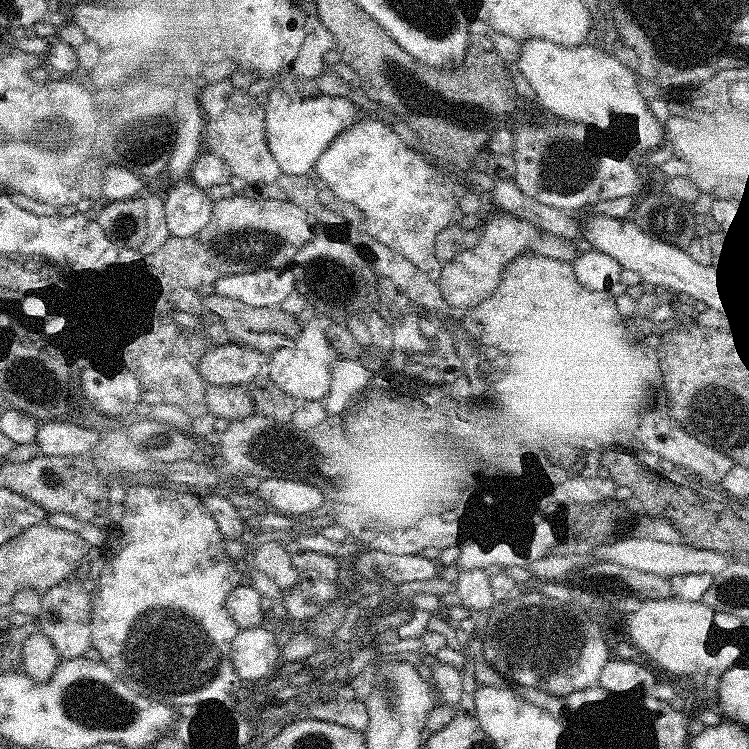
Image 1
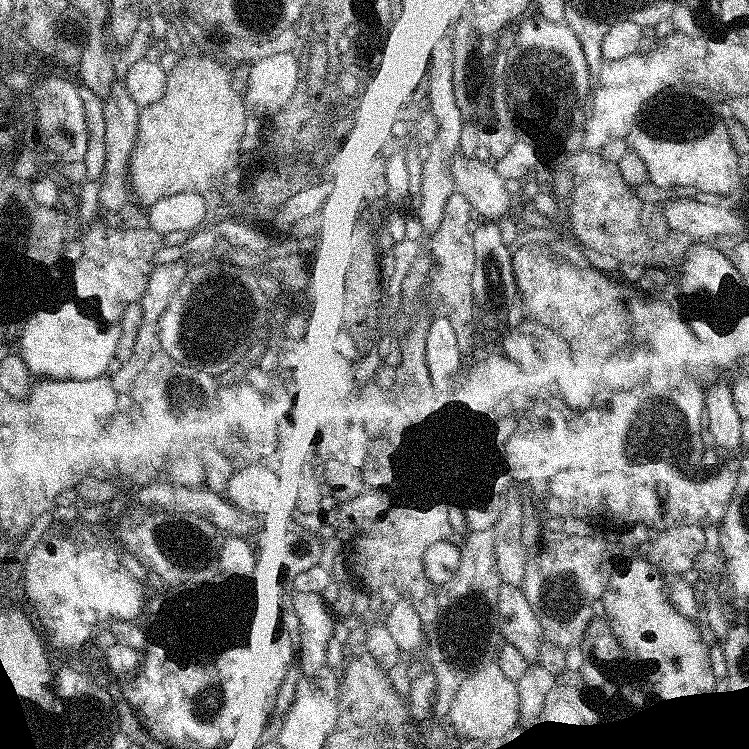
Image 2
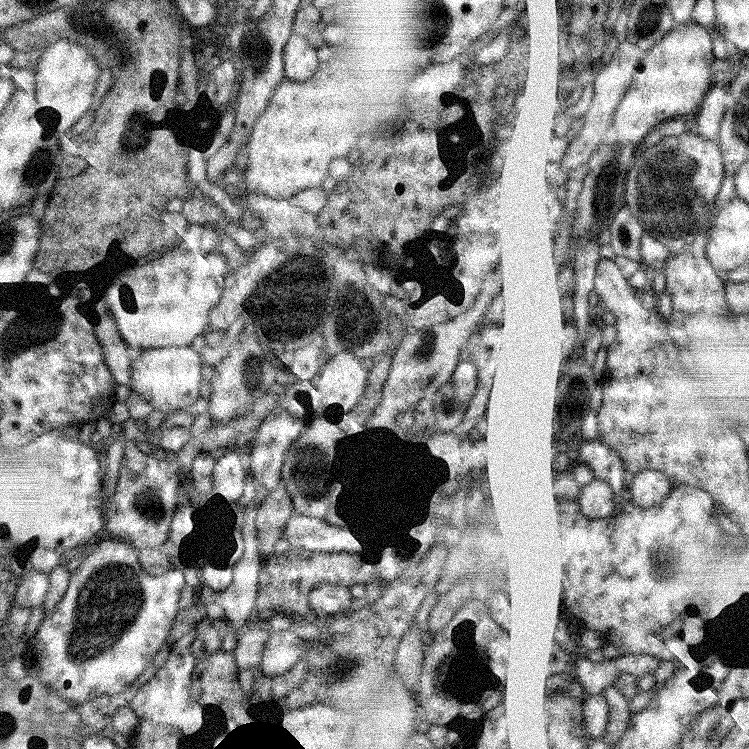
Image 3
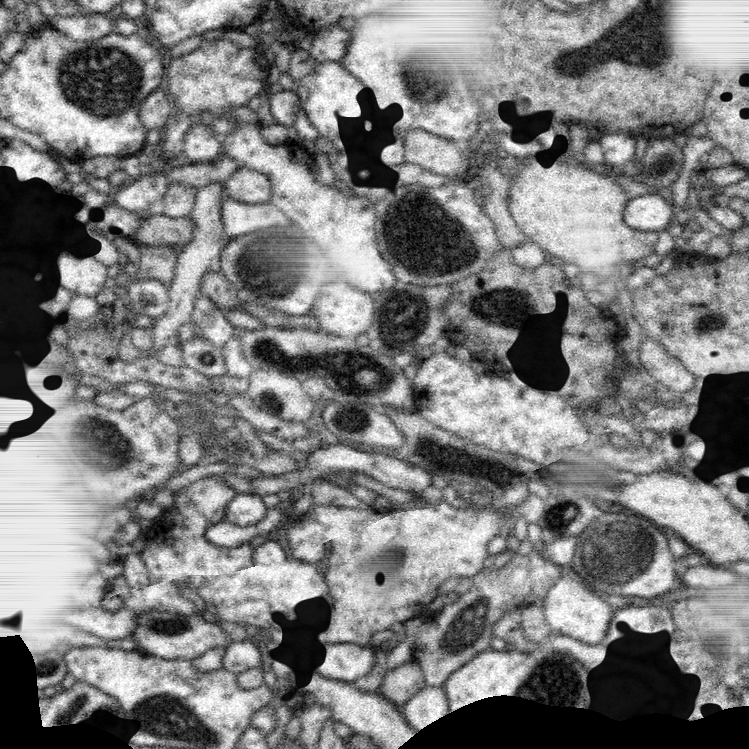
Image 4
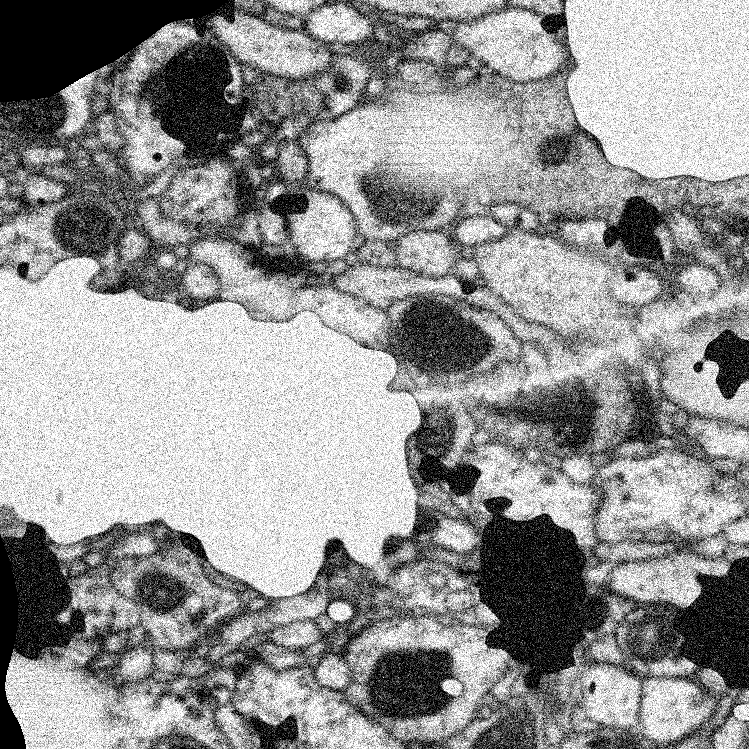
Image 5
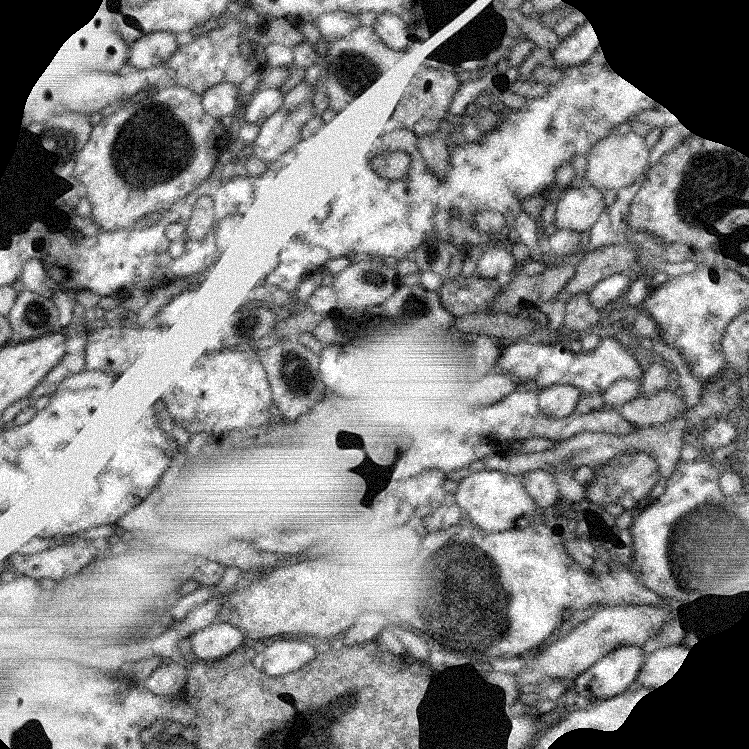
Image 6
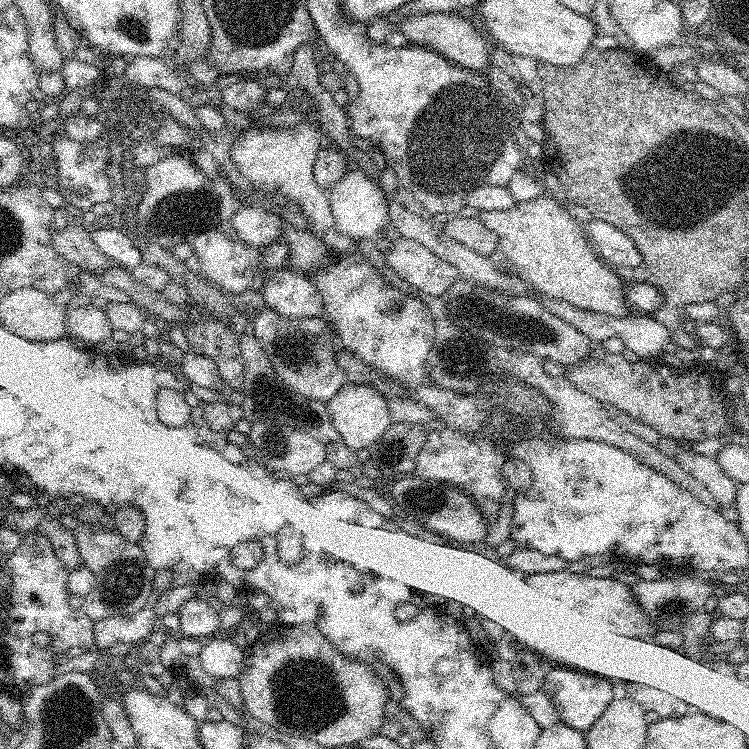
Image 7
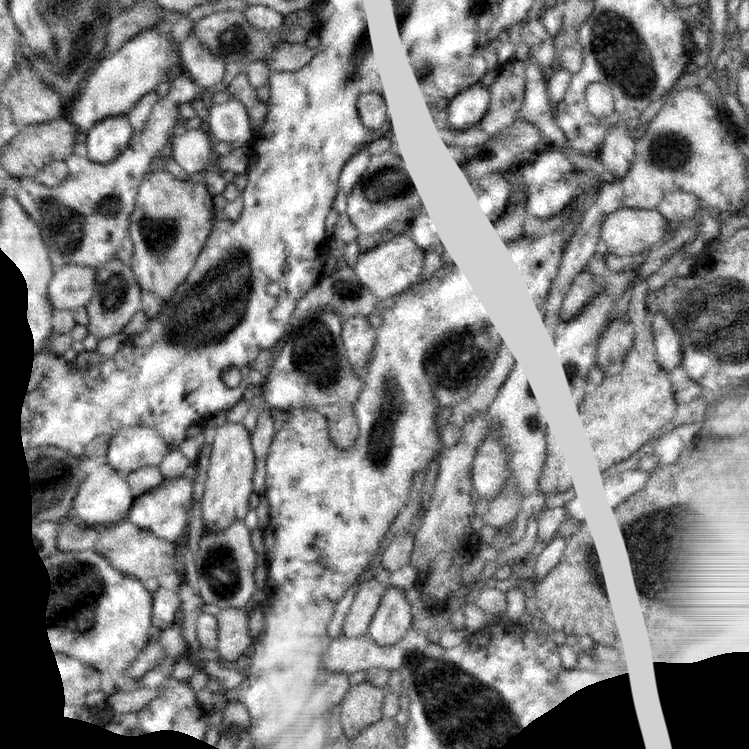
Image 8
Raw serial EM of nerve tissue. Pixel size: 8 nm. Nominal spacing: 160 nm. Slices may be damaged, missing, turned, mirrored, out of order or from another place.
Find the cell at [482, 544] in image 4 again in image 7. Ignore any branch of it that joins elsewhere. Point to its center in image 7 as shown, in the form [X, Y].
[300, 687]

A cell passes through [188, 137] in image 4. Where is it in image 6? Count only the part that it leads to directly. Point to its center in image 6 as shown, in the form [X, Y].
[558, 401]

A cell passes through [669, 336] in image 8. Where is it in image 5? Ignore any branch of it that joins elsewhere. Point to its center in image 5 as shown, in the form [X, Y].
[470, 231]

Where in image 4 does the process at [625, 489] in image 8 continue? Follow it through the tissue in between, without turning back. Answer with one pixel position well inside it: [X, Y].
[619, 149]

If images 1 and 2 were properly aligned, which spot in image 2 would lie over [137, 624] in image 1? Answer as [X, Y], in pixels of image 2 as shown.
[669, 483]

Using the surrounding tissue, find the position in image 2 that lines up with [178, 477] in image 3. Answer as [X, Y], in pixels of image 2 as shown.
[209, 508]

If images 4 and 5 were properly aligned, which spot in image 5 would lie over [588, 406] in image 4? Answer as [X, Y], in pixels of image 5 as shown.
[637, 475]

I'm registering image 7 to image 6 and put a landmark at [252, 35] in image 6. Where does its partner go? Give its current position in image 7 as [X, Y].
[167, 673]

